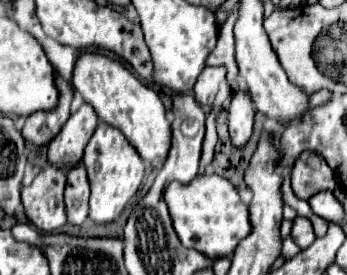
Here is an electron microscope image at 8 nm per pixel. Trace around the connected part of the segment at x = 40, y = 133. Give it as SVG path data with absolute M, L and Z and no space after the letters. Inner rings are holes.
M56 75L56 85L60 89L60 103L54 111L48 113L34 113L26 119L24 127L22 127L22 135L26 145L30 147L44 147L52 141L52 137L56 137L60 133L60 127L64 127L64 123L70 117L70 101L72 101L72 89L62 81L60 75Z

